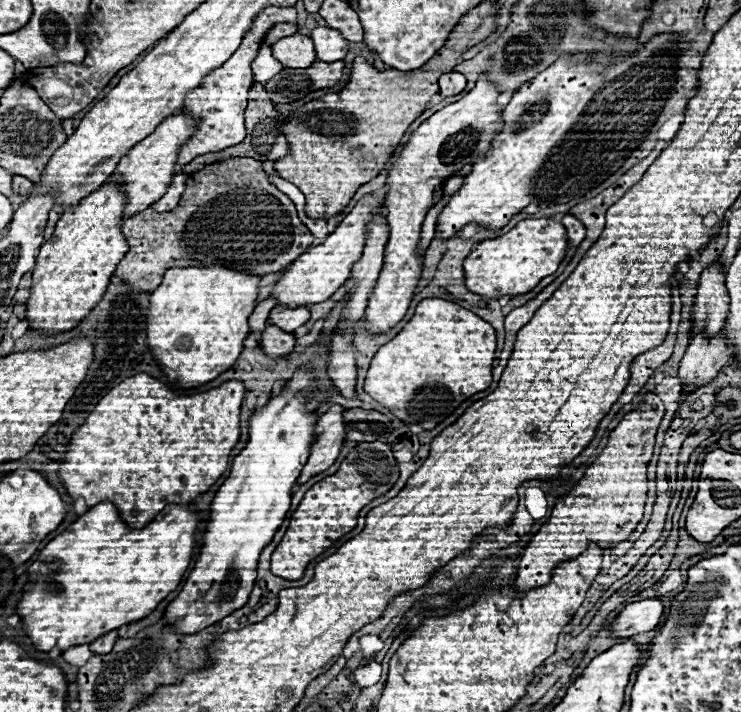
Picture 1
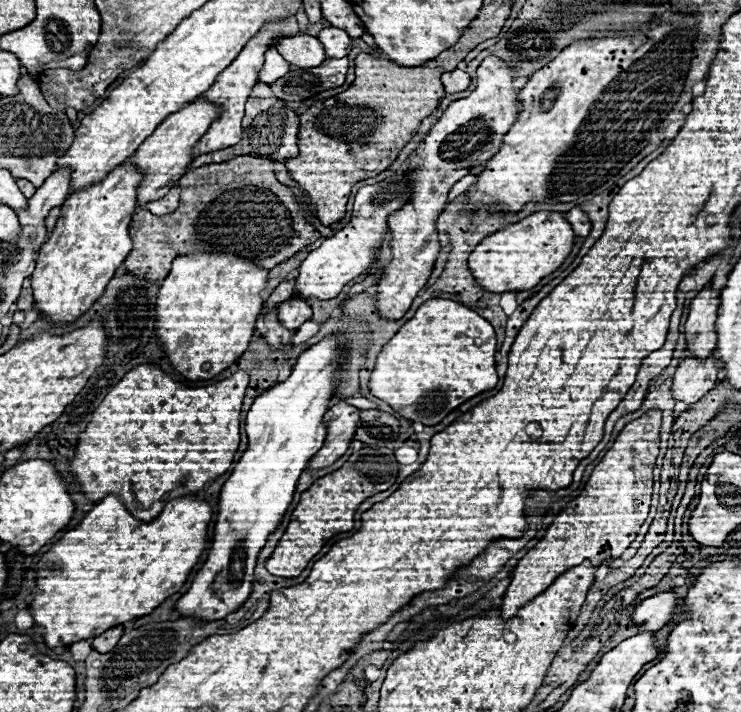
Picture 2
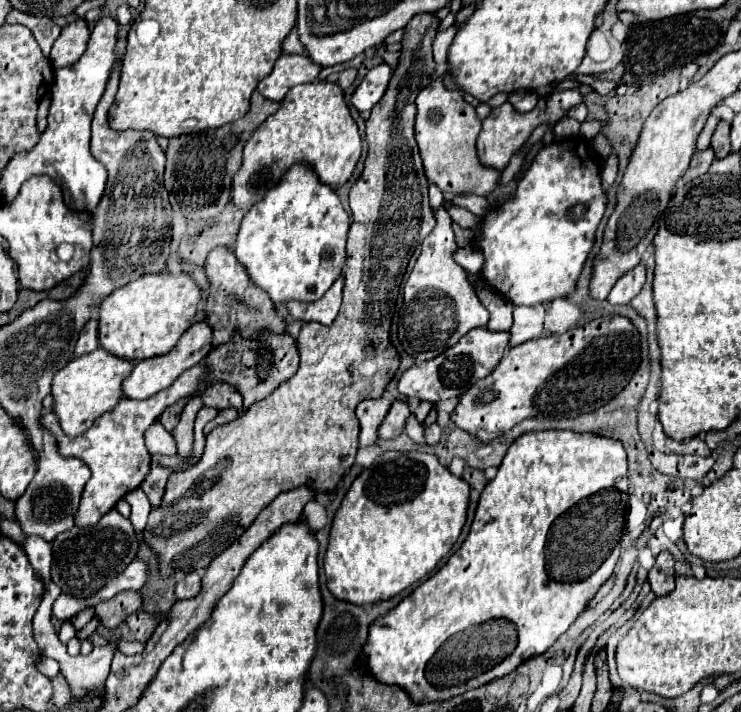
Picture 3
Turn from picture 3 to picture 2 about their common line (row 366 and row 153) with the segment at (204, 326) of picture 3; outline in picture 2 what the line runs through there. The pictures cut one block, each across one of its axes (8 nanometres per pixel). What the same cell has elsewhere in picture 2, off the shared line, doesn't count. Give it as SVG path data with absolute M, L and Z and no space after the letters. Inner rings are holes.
M196 98L192 104L186 104L180 112L168 116L156 128L156 132L152 132L152 136L148 136L144 144L140 144L140 148L132 154L130 160L132 164L136 164L136 168L144 168L148 176L144 176L144 184L140 184L140 204L136 204L136 208L142 208L144 204L148 204L148 200L158 200L160 196L164 196L186 174L188 164L192 162L192 148L196 146L196 140L200 140L200 136L208 130L212 120L218 116L220 108L206 102L204 98Z

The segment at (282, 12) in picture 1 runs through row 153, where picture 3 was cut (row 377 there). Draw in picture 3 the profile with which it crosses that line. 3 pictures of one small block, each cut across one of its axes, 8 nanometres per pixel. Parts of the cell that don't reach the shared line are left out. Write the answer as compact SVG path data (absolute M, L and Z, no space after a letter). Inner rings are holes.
M206 362L196 364L194 368L186 370L170 388L160 390L158 394L154 394L148 400L132 400L132 398L122 398L118 402L116 408L112 408L110 412L106 412L104 416L100 416L92 428L88 432L84 432L84 436L66 436L60 428L60 424L54 424L54 412L48 412L42 416L42 424L56 436L58 440L58 448L64 456L76 456L80 460L84 460L90 470L92 470L92 478L86 482L84 492L82 492L82 500L80 500L80 508L76 512L76 526L90 526L96 524L106 512L110 512L118 500L122 500L128 492L136 490L142 480L146 478L146 474L150 472L150 452L144 444L144 432L152 426L152 422L156 422L160 418L160 414L170 408L172 404L176 404L182 398L188 396L202 396L206 392L206 388L210 388L214 382L208 380L210 374L210 366Z

